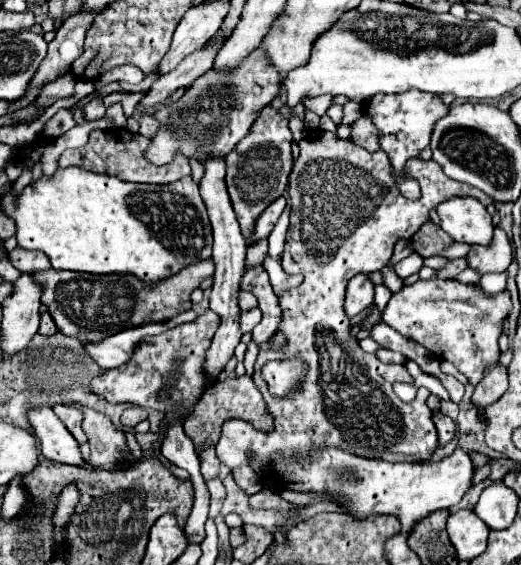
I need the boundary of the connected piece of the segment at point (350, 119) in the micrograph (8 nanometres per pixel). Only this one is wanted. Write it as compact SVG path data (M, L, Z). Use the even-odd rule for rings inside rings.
M349 101L349 103L345 103L345 107L347 107L347 113L343 115L343 123L355 123L359 117L361 117L361 105L359 103L355 103L355 101Z

